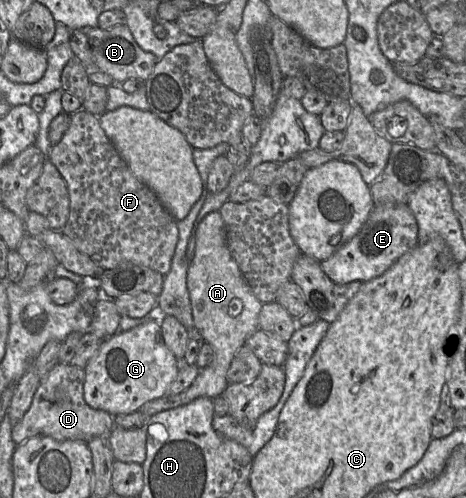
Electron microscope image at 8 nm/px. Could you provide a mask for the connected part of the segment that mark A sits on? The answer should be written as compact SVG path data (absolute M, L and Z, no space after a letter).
M219 211L208 213L198 225L194 257L188 267L187 288L192 306L194 326L200 333L203 341L208 343L213 349L214 360L210 366L200 369L192 385L182 393L165 395L145 403L139 410L145 417L145 423L150 417L159 412L187 405L197 398L208 397L215 399L222 396L228 386L227 372L235 354L245 345L246 339L259 329L259 314L263 304L254 295L230 253L226 240L224 221Z

